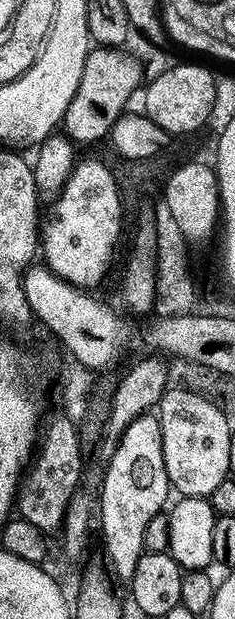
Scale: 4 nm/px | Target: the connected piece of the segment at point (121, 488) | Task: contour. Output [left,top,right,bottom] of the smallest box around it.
[100,414,171,581]

